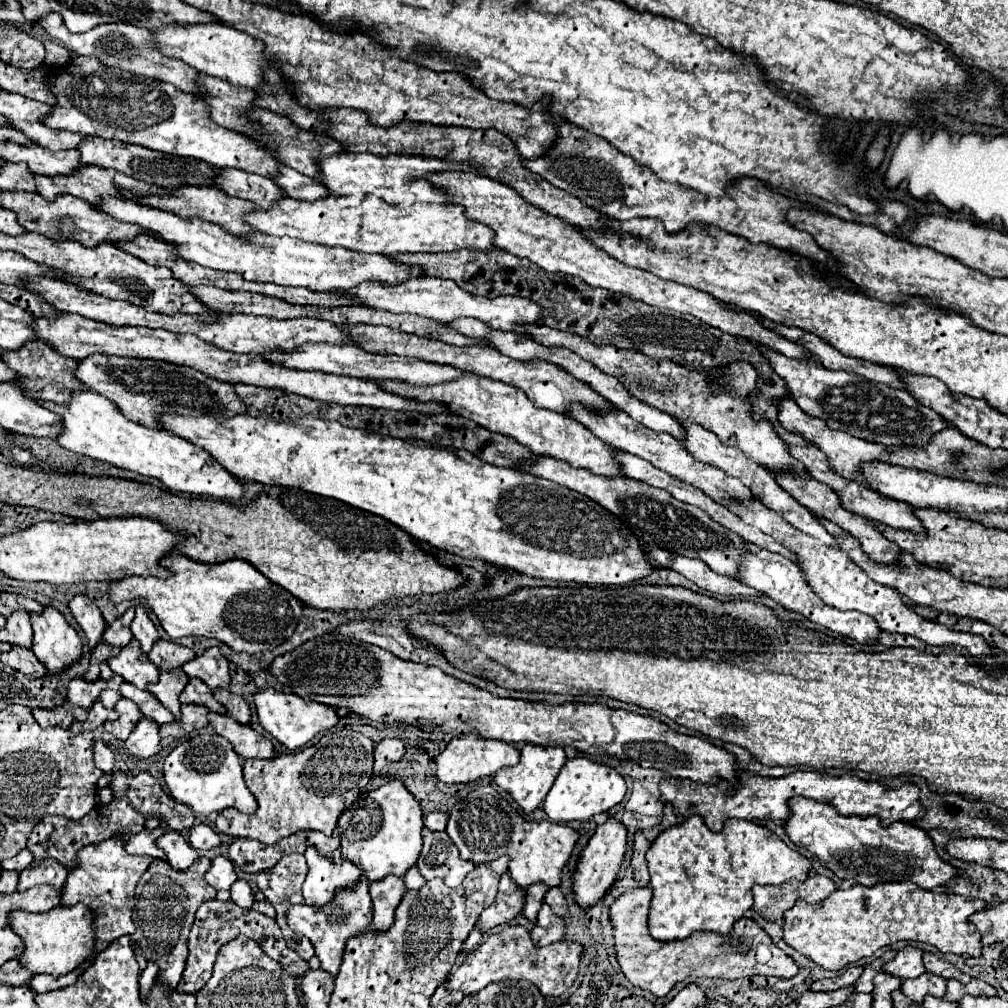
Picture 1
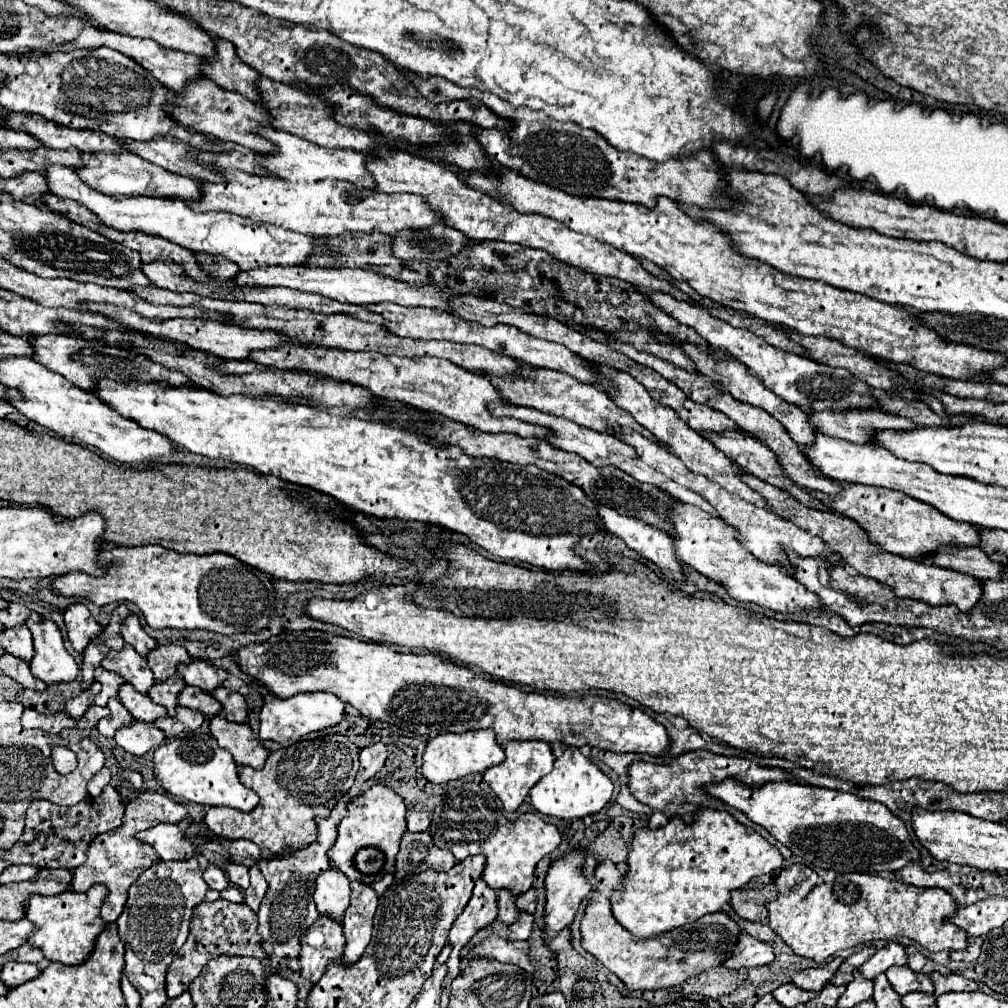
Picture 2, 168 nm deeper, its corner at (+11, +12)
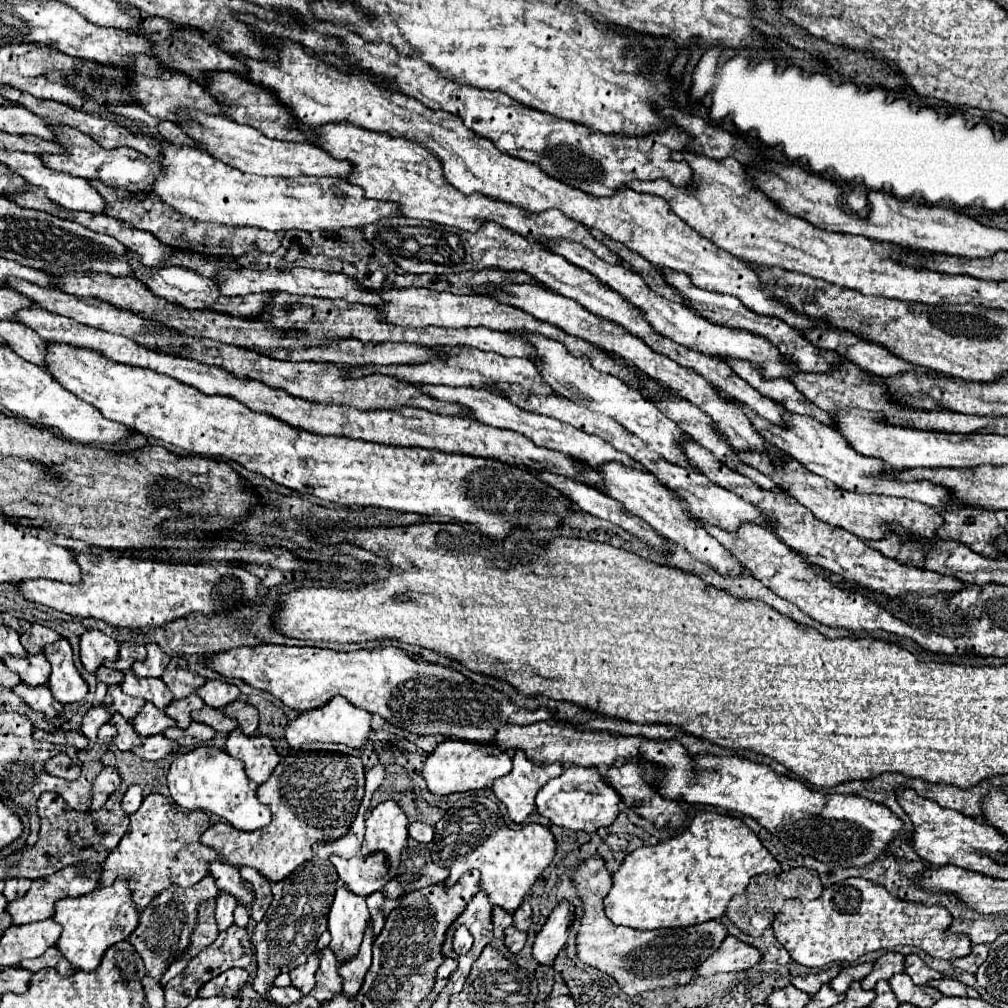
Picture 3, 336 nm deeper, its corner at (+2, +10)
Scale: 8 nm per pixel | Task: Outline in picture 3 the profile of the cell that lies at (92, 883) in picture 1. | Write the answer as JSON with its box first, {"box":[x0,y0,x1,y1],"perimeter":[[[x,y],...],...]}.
{"box":[100,793,218,909],"perimeter":[[[150,793],[144,797],[144,803],[164,803],[164,821],[160,825],[160,817],[154,825],[154,813],[148,813],[150,809],[140,807],[134,815],[130,815],[130,825],[122,841],[116,849],[112,849],[102,863],[102,875],[100,885],[110,885],[116,877],[126,877],[128,887],[132,891],[132,901],[138,909],[144,909],[150,903],[150,897],[154,893],[160,893],[162,889],[170,887],[170,883],[176,885],[194,885],[198,883],[206,873],[206,863],[214,861],[218,853],[212,847],[206,847],[200,843],[200,835],[210,827],[210,819],[202,811],[184,811],[178,809],[178,805],[170,803],[166,797],[158,793]]]}

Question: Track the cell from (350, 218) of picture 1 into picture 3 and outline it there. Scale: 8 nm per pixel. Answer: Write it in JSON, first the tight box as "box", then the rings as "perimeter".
{"box":[154,145,400,231],"perimeter":[[[160,145],[164,159],[162,177],[154,185],[154,193],[162,197],[174,211],[194,219],[222,223],[230,227],[250,225],[268,231],[338,231],[344,227],[366,227],[376,221],[398,217],[400,205],[392,201],[376,201],[364,195],[364,189],[337,177],[260,177],[242,173],[222,161],[216,161],[206,151],[192,147]]]}

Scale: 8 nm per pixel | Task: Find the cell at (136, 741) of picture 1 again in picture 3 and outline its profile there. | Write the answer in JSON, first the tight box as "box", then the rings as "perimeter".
{"box":[132,733,180,761],"perimeter":[[[158,733],[158,735],[146,737],[146,739],[144,739],[144,745],[134,747],[132,753],[136,753],[136,755],[142,757],[142,759],[148,759],[148,761],[158,761],[158,759],[162,759],[162,757],[166,757],[168,753],[174,753],[174,751],[178,751],[178,749],[180,749],[180,745],[178,745],[176,741],[172,741],[172,739],[164,737],[162,733]]]}

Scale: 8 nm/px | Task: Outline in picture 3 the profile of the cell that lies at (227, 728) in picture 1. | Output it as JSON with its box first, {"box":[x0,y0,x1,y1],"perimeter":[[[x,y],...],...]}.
{"box":[224,729,280,785],"perimeter":[[[234,729],[226,737],[224,751],[236,759],[240,759],[246,767],[246,775],[262,785],[274,771],[274,767],[280,761],[280,755],[272,747],[272,739],[264,735],[244,735],[240,729]]]}

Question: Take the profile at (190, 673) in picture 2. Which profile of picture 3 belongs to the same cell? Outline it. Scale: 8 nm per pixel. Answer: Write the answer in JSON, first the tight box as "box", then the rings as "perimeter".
{"box":[196,679,240,709],"perimeter":[[[210,679],[206,681],[202,687],[198,687],[196,691],[206,705],[210,707],[216,707],[216,709],[222,709],[224,705],[236,701],[240,697],[240,691],[236,685],[230,685],[230,683],[224,683],[220,679]]]}

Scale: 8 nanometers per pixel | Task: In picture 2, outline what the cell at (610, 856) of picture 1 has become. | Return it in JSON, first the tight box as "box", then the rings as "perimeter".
{"box":[545,851,591,941],"perimeter":[[[571,851],[567,855],[563,855],[557,863],[551,865],[547,879],[545,879],[545,893],[547,893],[547,903],[545,903],[545,941],[559,935],[559,931],[563,931],[575,917],[581,899],[591,891],[591,885],[587,883],[587,879],[583,879],[581,875],[581,865],[583,865],[585,853],[583,851]]]}

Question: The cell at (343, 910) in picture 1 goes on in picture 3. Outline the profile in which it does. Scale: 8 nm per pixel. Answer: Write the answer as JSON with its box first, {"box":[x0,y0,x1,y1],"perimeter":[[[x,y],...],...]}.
{"box":[310,947,342,1003],"perimeter":[[[324,947],[316,951],[318,959],[320,959],[320,967],[316,971],[316,985],[310,991],[310,995],[322,1003],[328,1001],[330,997],[334,997],[338,991],[342,991],[342,977],[338,973],[338,961],[336,955],[332,953],[332,949]]]}

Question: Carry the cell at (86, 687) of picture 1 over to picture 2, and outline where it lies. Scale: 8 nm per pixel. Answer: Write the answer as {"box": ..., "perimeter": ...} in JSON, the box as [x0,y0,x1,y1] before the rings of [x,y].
{"box":[67,683,101,721],"perimeter":[[[93,683],[87,691],[83,691],[79,697],[75,697],[75,699],[71,699],[71,701],[67,701],[67,713],[69,713],[69,717],[73,717],[75,721],[79,721],[83,715],[85,715],[85,711],[93,705],[93,699],[95,699],[95,695],[101,691],[101,683]]]}

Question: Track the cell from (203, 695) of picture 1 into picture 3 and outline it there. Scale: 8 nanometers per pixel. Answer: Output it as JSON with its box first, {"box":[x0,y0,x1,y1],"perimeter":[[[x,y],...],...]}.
{"box":[192,705,238,733],"perimeter":[[[204,705],[204,709],[200,709],[200,711],[194,711],[192,719],[206,723],[206,725],[210,725],[216,731],[222,731],[222,733],[230,733],[234,727],[238,727],[234,719],[230,719],[222,713],[222,709],[214,709],[214,707],[208,707],[208,705]]]}

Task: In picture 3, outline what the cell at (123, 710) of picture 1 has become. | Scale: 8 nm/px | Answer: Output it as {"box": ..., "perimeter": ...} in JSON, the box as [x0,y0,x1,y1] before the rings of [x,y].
{"box":[112,713,144,751],"perimeter":[[[114,713],[114,715],[112,715],[112,723],[114,723],[116,729],[118,729],[118,735],[114,735],[112,743],[114,743],[120,751],[128,751],[128,749],[132,749],[134,745],[142,745],[144,737],[140,737],[140,735],[134,731],[132,723],[126,721],[120,713]]]}

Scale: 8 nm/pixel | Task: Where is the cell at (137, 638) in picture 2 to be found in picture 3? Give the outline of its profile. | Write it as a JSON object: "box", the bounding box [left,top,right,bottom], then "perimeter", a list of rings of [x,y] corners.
{"box":[134,643,170,677],"perimeter":[[[148,643],[146,651],[148,655],[144,661],[134,661],[134,673],[138,673],[138,677],[162,677],[162,671],[166,669],[166,661],[170,661],[170,657],[156,643]]]}

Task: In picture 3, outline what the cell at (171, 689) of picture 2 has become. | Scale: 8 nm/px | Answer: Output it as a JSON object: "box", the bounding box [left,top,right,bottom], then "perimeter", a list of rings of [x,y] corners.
{"box":[164,693,204,729],"perimeter":[[[190,693],[190,695],[184,697],[184,699],[174,699],[164,711],[166,711],[168,717],[176,719],[176,723],[178,723],[180,729],[186,729],[186,727],[190,725],[190,721],[192,721],[190,713],[192,713],[194,709],[202,709],[202,707],[204,707],[204,701],[202,701],[196,693]]]}

